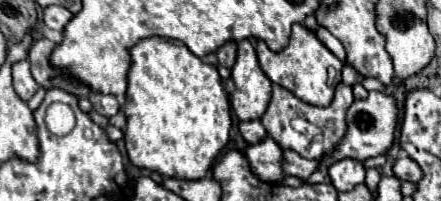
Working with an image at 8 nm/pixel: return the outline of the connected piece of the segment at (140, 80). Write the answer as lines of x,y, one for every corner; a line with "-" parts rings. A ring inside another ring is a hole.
151,36
131,50
125,102
125,146
129,160
161,176
201,180
229,140
231,110
215,66
201,62
189,48
173,38

